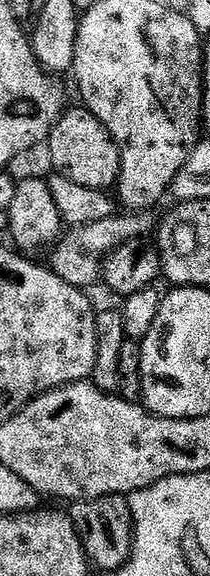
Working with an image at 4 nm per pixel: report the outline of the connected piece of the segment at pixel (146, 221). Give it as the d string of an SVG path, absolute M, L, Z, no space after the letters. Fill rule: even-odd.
M140 212L138 215L114 215L103 219L102 222L91 223L77 228L70 228L62 236L59 244L52 250L53 272L59 274L67 283L71 283L82 291L92 290L92 285L102 280L102 264L109 254L115 252L121 245L129 241L135 241L146 236L148 229L154 228L153 221L148 212Z

